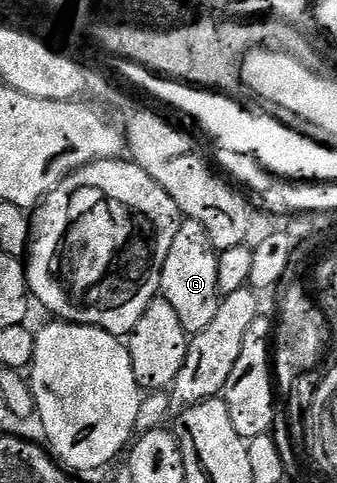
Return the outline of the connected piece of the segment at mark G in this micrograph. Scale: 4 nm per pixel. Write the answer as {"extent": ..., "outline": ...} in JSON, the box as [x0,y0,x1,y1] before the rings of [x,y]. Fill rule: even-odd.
{"extent":[160,219,222,334],"outline":[[[185,219],[181,223],[174,246],[170,246],[162,266],[160,292],[163,299],[168,300],[174,310],[178,310],[178,318],[190,334],[206,330],[206,326],[214,322],[214,314],[218,314],[222,299],[218,284],[218,250],[198,221]]]}

